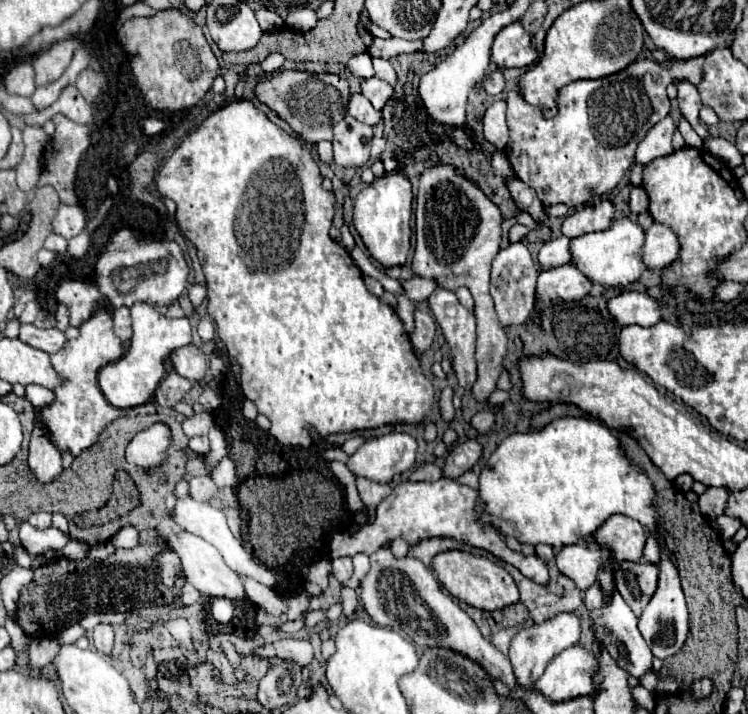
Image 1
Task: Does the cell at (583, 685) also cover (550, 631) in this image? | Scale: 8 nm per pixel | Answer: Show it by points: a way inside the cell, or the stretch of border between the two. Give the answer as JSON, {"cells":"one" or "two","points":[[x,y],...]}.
{"cells":"two","points":[[534,687],[535,682],[543,676],[553,658],[556,658],[563,650],[578,644]]}

